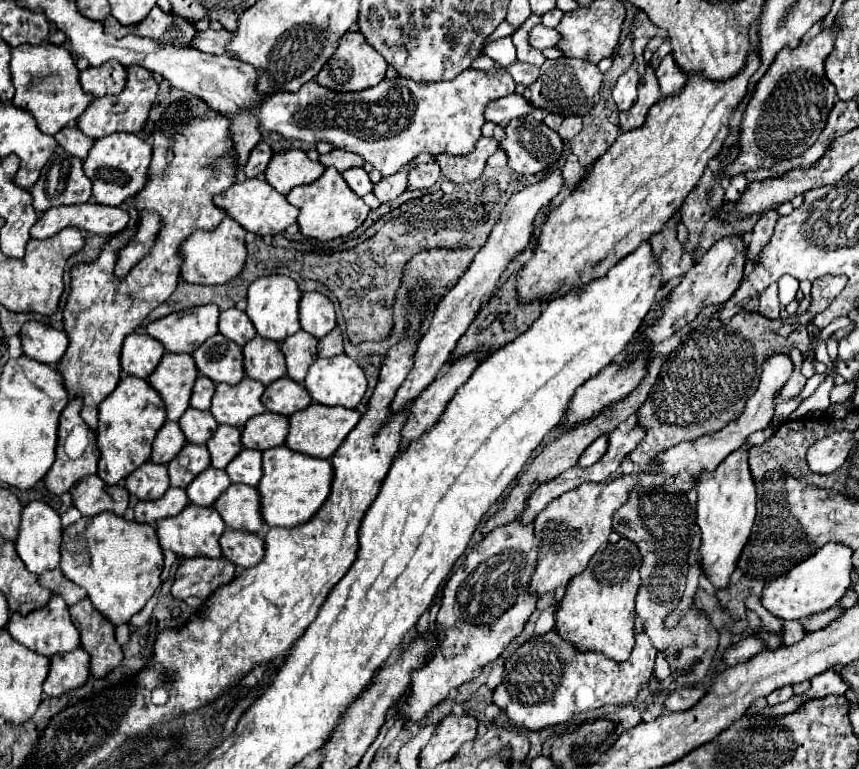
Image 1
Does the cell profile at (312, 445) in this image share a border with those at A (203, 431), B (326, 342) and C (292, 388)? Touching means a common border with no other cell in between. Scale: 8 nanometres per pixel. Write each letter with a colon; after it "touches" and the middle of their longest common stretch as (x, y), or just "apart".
A: apart
B: apart
C: touches (300, 409)

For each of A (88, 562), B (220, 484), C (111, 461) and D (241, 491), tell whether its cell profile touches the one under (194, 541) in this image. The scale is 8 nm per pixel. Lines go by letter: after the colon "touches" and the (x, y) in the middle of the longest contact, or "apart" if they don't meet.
A: touches (157, 538)
B: touches (200, 505)
C: apart
D: touches (220, 515)

